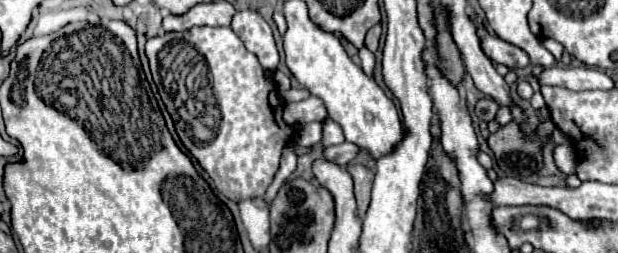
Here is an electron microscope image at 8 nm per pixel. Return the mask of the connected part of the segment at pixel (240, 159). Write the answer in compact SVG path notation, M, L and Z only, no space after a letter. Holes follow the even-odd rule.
M194 26L194 28L190 28L190 30L186 30L186 32L166 32L164 36L154 36L154 38L150 38L150 40L146 42L146 56L148 56L148 60L150 60L150 70L152 70L152 78L154 78L154 82L156 82L156 86L158 86L158 92L160 92L160 96L162 96L162 100L164 100L164 104L166 104L166 108L168 108L168 112L170 112L170 116L172 116L172 120L174 120L174 126L176 126L176 132L178 132L178 136L180 136L180 140L182 140L182 142L184 142L184 146L186 146L186 148L188 148L188 150L190 150L192 154L194 154L194 158L196 158L196 160L200 162L200 166L202 166L202 168L204 168L204 170L206 170L206 172L210 174L210 178L212 178L212 180L216 182L216 188L218 188L220 192L224 192L224 196L226 196L226 198L230 198L230 200L236 200L236 202L240 202L240 200L246 200L246 198L258 198L258 196L262 196L262 194L264 194L264 192L268 190L268 186L270 186L270 182L274 180L274 174L278 172L278 164L280 164L280 154L282 154L282 148L284 148L284 144L286 144L288 140L292 140L292 134L294 134L294 128L292 128L292 126L288 126L288 124L284 124L284 120L282 120L282 116L280 116L280 118L276 118L276 116L274 116L274 110L272 110L272 106L280 106L280 112L282 112L282 102L280 102L280 98L278 98L278 94L276 94L276 88L272 86L272 80L268 80L268 78L264 76L264 70L262 70L262 66L260 66L260 62L258 62L258 58L254 58L254 54L250 54L250 52L246 50L246 46L244 46L244 42L242 42L242 40L240 40L240 38L238 38L238 36L236 36L236 34L232 32L232 28L228 28L228 26ZM188 44L190 44L190 46L194 46L194 48L198 50L198 54L200 54L200 56L204 56L204 60L206 60L206 66L208 66L208 74L210 74L210 86L212 86L212 92L214 92L214 94L218 94L218 108L220 108L220 114L222 114L222 120L220 120L220 128L218 128L218 132L216 132L216 128L214 128L214 134L216 134L216 138L214 138L214 140L208 140L208 138L194 138L194 134L192 134L192 132L194 132L196 128L202 128L202 126L200 126L200 124L202 124L202 122L200 122L200 118L202 118L202 116L204 116L206 112L200 112L200 110L198 110L198 124L184 124L184 120L182 120L182 112L184 112L182 108L184 108L184 106L174 106L174 88L172 88L172 86L174 86L174 78L172 78L172 74L174 74L174 70L172 70L172 60L174 60L174 54L178 54L178 52L180 52L180 50L182 50L184 46L188 46Z

